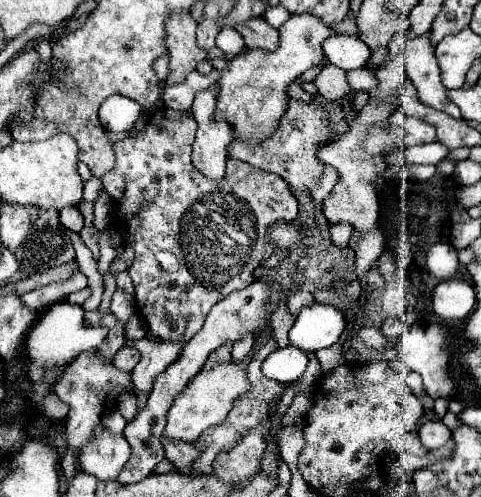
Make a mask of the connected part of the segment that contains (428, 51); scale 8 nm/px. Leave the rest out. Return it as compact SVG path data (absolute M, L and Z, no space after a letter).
M428 34L416 40L406 38L404 56L406 56L406 72L418 92L418 100L424 106L446 112L452 118L460 118L460 108L456 108L456 104L446 96L446 88L440 84L434 46L430 44Z

